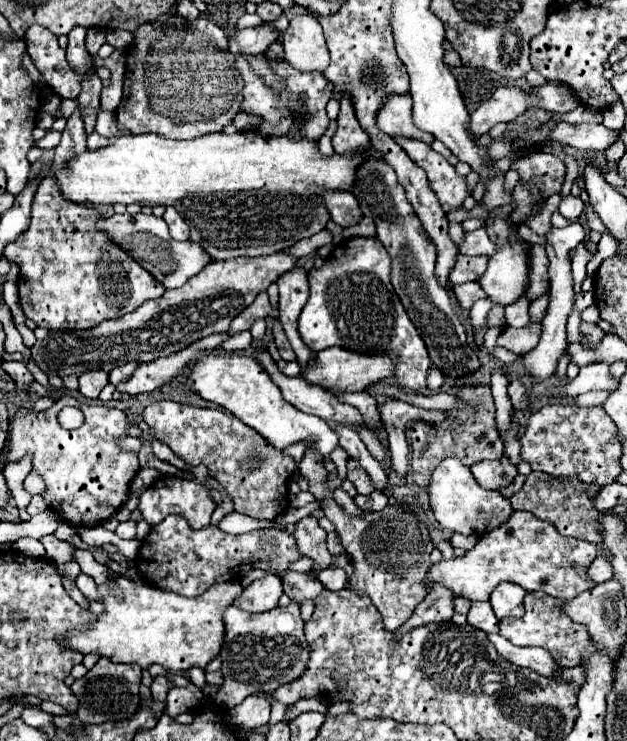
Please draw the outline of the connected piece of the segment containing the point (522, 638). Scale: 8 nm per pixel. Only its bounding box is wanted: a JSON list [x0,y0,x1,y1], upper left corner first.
[499,592,589,666]

